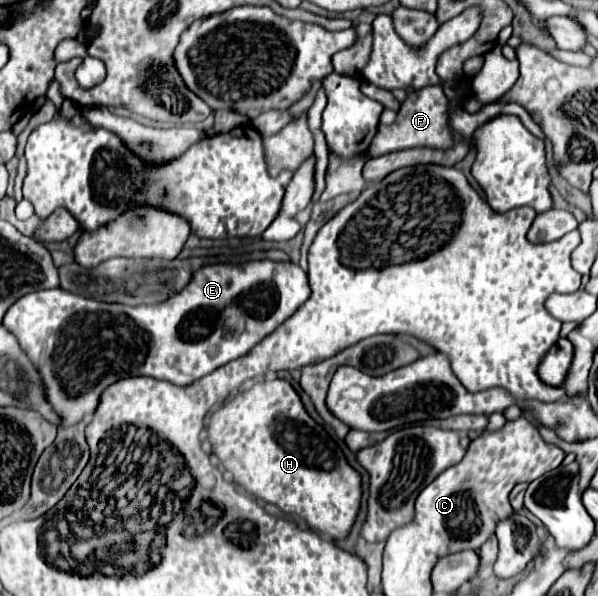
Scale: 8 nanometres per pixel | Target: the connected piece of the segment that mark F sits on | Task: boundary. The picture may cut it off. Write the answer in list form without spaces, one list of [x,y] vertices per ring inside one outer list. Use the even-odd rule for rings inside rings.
[[[431,85],[423,87],[419,91],[413,91],[407,101],[401,105],[397,121],[393,125],[387,125],[385,129],[378,126],[377,133],[371,142],[368,152],[371,157],[379,157],[391,151],[401,151],[401,149],[411,149],[411,147],[449,147],[449,129],[447,129],[447,119],[449,119],[451,103],[445,97],[441,85]]]

